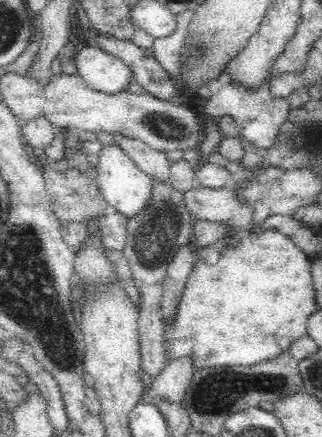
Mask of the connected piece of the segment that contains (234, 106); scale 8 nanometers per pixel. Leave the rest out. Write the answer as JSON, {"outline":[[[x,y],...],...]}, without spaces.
{"outline":[[[267,78],[265,84],[259,86],[255,92],[237,84],[227,84],[217,94],[211,96],[207,100],[207,104],[205,104],[205,114],[210,119],[223,116],[231,117],[239,135],[254,147],[261,149],[270,148],[275,143],[278,129],[285,121],[289,110],[290,105],[287,99],[272,98],[270,94],[270,78]]]}

